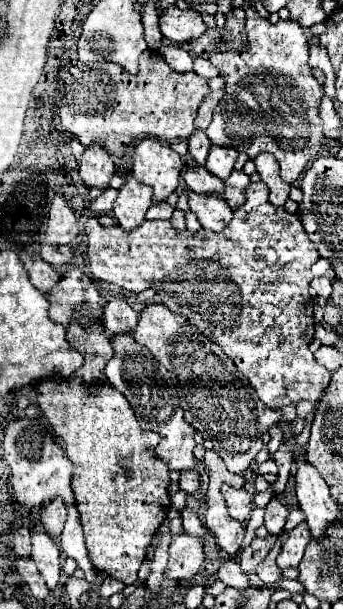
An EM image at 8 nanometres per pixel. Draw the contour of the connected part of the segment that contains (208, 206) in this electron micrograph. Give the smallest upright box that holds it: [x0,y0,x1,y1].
[188,192,232,232]

